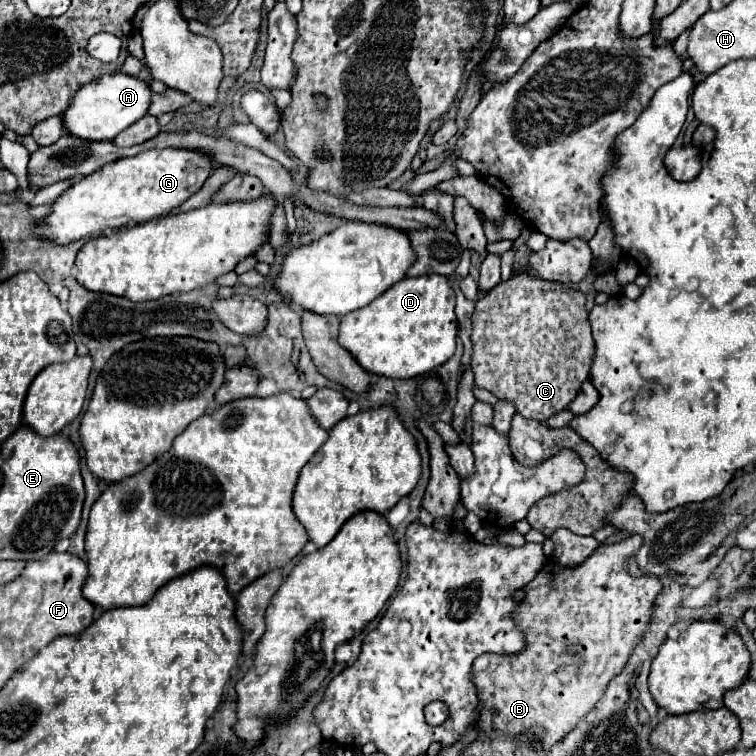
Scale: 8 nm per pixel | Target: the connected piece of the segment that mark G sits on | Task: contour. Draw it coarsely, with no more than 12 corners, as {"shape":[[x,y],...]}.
{"shape":[[147,150],[65,190],[37,234],[57,244],[165,216],[213,156]]}

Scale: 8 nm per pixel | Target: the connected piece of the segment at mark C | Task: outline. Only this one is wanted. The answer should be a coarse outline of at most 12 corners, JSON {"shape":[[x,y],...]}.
{"shape":[[513,274],[475,302],[475,386],[545,424],[589,378],[585,294]]}

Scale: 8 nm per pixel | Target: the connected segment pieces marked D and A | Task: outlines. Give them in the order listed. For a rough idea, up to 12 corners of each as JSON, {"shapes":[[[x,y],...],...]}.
{"shapes":[[[403,278],[341,318],[371,374],[413,378],[455,354],[449,278]],[[103,74],[75,94],[73,136],[113,140],[147,114],[139,76]]]}

